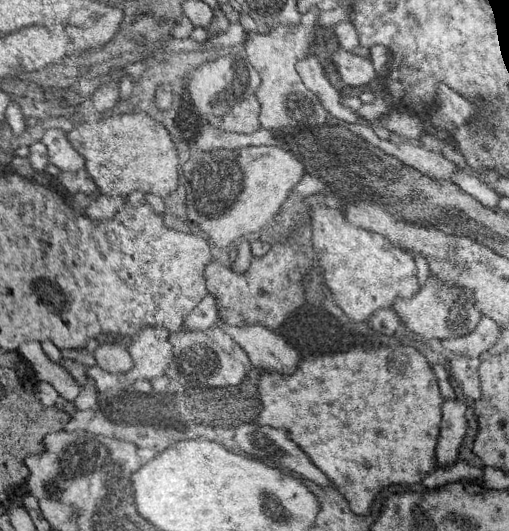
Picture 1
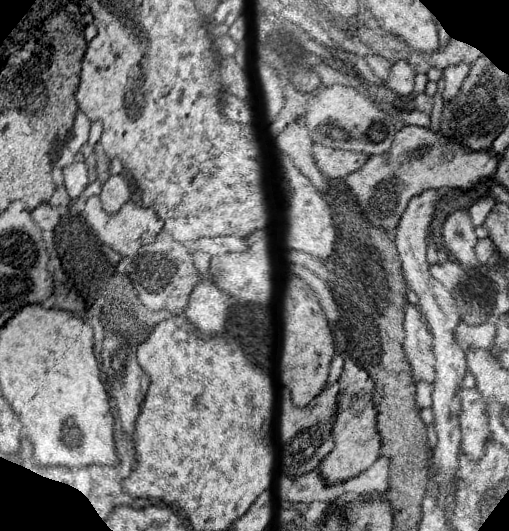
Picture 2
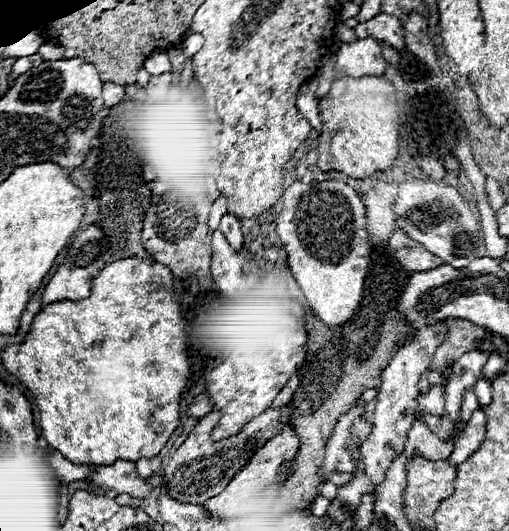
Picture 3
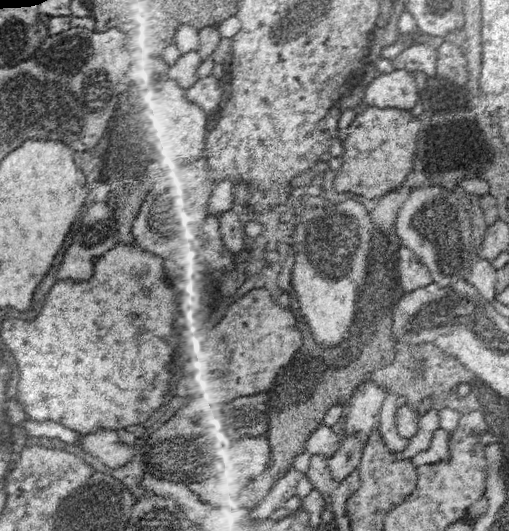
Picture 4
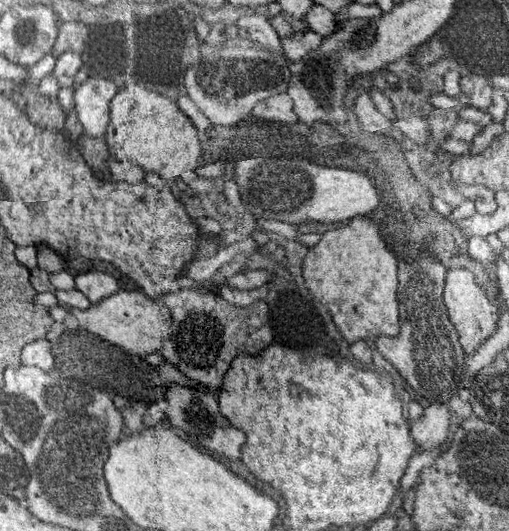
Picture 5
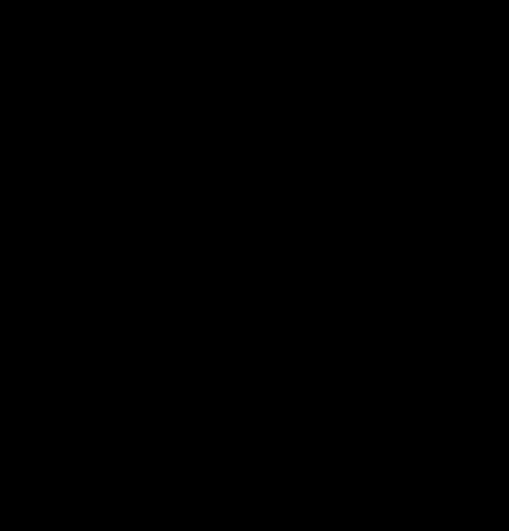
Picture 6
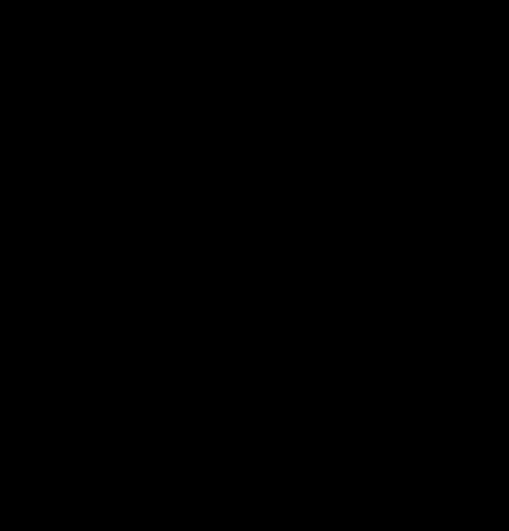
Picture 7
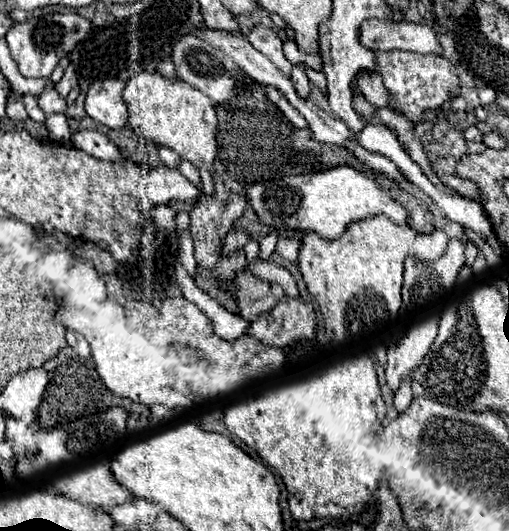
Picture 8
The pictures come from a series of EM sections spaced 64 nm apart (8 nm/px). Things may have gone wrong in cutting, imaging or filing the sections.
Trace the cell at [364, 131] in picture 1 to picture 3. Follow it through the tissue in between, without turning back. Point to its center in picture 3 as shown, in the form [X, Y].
[338, 459]

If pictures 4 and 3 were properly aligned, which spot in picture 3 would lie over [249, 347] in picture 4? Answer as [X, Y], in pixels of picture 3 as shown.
[267, 360]

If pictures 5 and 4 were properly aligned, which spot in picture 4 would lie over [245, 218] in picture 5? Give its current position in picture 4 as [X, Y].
[297, 223]

